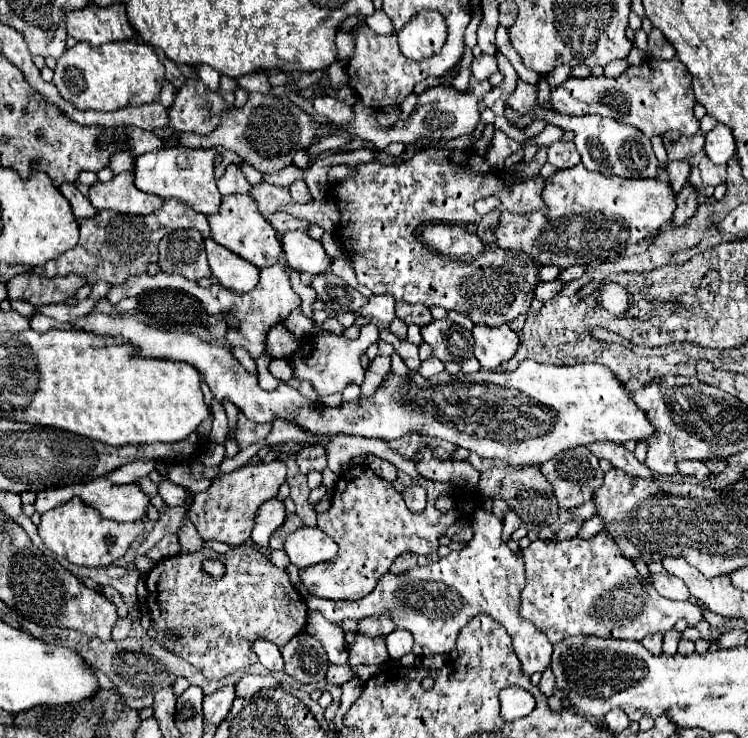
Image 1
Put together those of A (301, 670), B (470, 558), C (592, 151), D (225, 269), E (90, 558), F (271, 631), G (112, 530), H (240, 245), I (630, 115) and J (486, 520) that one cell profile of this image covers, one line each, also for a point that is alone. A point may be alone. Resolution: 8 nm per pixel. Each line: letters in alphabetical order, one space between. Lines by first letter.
A
B J
C
D
E G
F
H
I

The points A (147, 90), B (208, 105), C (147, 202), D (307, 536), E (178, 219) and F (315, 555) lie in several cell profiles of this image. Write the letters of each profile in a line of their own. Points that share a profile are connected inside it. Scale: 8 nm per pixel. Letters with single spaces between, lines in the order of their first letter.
A
B
C
D F
E

